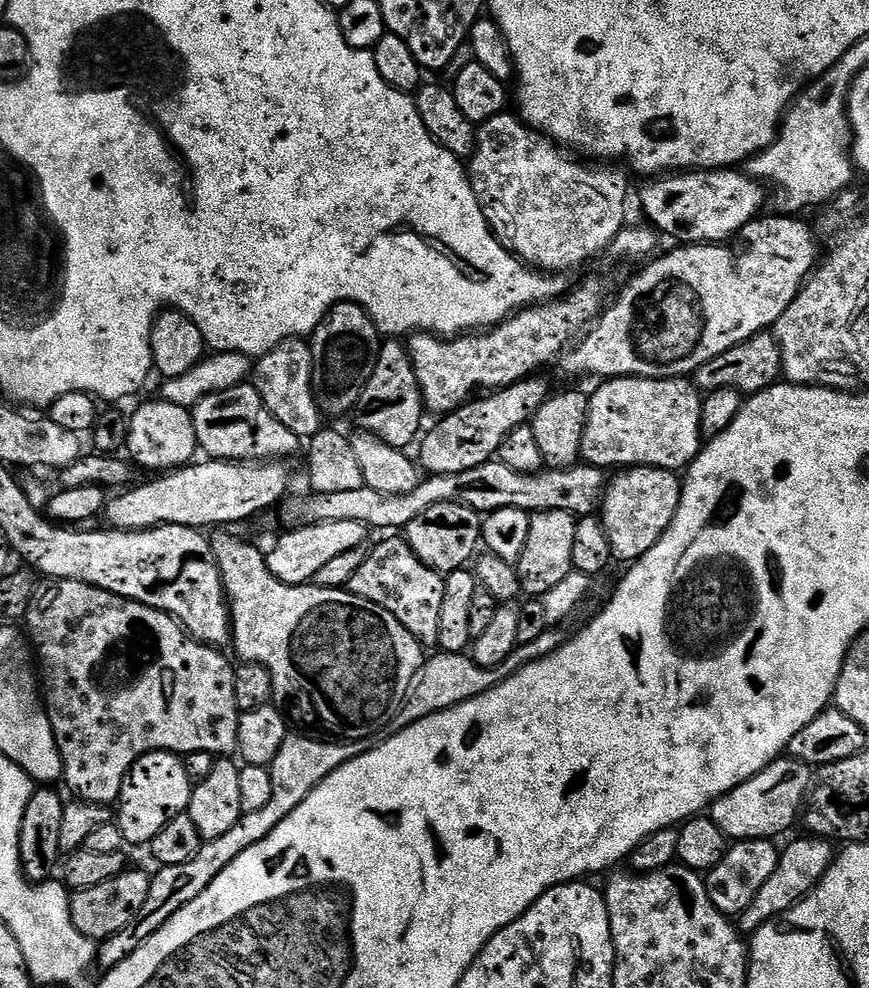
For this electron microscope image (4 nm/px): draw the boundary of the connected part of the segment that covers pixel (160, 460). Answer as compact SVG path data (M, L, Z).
M159 398L146 401L128 420L127 452L127 459L137 469L149 468L152 474L163 474L193 463L198 456L198 445L191 411Z

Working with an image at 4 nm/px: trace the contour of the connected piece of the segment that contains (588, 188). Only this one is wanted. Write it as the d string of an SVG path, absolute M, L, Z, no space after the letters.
M505 110L501 112L500 115L490 118L485 124L481 124L477 127L476 149L474 149L466 164L468 181L474 190L474 198L478 198L478 206L482 206L482 214L486 218L488 225L492 227L492 233L498 238L500 245L503 246L507 252L511 252L517 260L545 274L567 273L567 268L576 268L579 264L584 264L587 260L592 260L599 252L607 253L609 249L611 249L612 243L618 238L620 231L626 227L627 220L624 219L628 216L629 173L625 171L623 167L609 166L604 162L589 163L590 166L587 168L587 166L584 165L587 163L585 163L583 159L561 150L555 140L551 140L548 136L542 135L541 132L535 132L520 119L519 115L512 113L511 116L510 112L511 111Z

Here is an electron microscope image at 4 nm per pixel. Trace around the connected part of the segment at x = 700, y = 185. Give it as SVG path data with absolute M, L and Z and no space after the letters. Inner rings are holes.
M736 168L681 170L671 174L661 174L649 179L645 184L648 185L640 192L640 204L644 207L645 214L648 215L647 223L657 233L665 232L666 235L673 236L681 245L725 243L765 211L765 185Z

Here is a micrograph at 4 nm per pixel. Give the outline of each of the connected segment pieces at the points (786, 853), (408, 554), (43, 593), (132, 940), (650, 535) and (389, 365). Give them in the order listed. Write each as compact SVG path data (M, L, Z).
M804 834L801 840L792 840L780 853L778 866L774 866L774 874L770 874L770 879L762 885L762 890L758 890L758 898L746 906L738 917L738 928L741 933L751 934L756 932L766 922L770 922L775 916L780 916L786 910L790 910L798 901L806 899L816 887L820 885L820 880L826 873L828 867L834 859L833 841L811 834Z
M384 540L373 552L369 551L362 566L354 570L354 578L350 578L346 591L382 606L382 610L390 610L390 614L394 614L394 618L398 618L398 622L410 630L421 646L438 645L444 576L426 566L426 562L422 562L422 558L410 550L407 540Z
M50 580L35 585L28 601L26 636L34 649L38 661L38 676L42 681L42 699L48 712L48 721L56 739L56 745L62 758L64 774L63 783L68 783L71 795L78 800L94 802L95 804L115 805L120 798L122 782L127 778L128 771L142 758L151 752L210 752L216 758L228 758L236 752L238 742L238 722L241 710L234 702L234 664L223 656L219 647L202 644L188 635L178 621L162 610L154 610L145 604L122 598L118 594L110 594L98 586L90 586L77 580Z
M290 734L284 739L282 750L278 750L270 765L274 778L274 794L270 803L262 810L245 812L238 822L234 822L230 831L222 834L222 838L201 843L198 854L194 854L190 862L182 862L182 866L161 867L160 873L152 876L150 894L146 894L146 906L142 906L142 910L138 910L133 920L122 930L118 930L118 934L99 941L98 964L99 967L102 966L101 969L107 970L126 962L126 958L130 958L130 954L134 954L134 950L138 950L142 942L149 940L169 918L178 914L182 906L194 902L194 898L198 898L198 894L202 894L202 890L206 890L206 886L210 886L210 882L214 882L214 878L218 878L218 874L222 874L222 870L226 870L226 866L230 866L230 862L238 858L238 854L250 850L250 846L258 846L258 842L271 834L326 777L334 774L334 770L338 770L348 760L361 756L366 750L359 740L337 742L332 738L327 739L315 740L312 736L296 734Z
M647 466L625 468L617 471L613 476L616 477L613 480L611 477L607 481L604 495L600 501L598 515L602 526L606 530L606 538L610 538L613 557L617 561L628 560L627 562L635 562L641 560L658 543L662 538L662 534L666 534L666 530L674 522L674 514L680 505L682 480L675 471Z
M388 338L381 343L380 353L376 359L374 374L366 382L354 409L356 428L369 432L382 442L395 448L411 449L421 435L420 423L426 417L424 399L418 386L418 378L412 369L412 359L408 353L407 343L400 338Z

